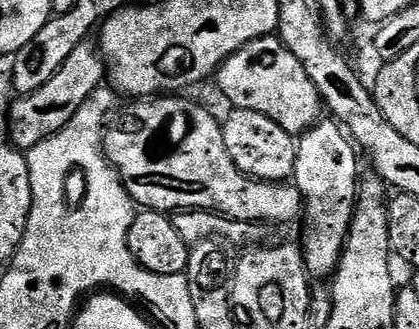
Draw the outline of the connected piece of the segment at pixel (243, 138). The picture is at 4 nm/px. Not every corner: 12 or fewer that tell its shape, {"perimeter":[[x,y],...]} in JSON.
{"perimeter":[[250,109],[223,116],[226,153],[253,179],[291,180],[297,140]]}

